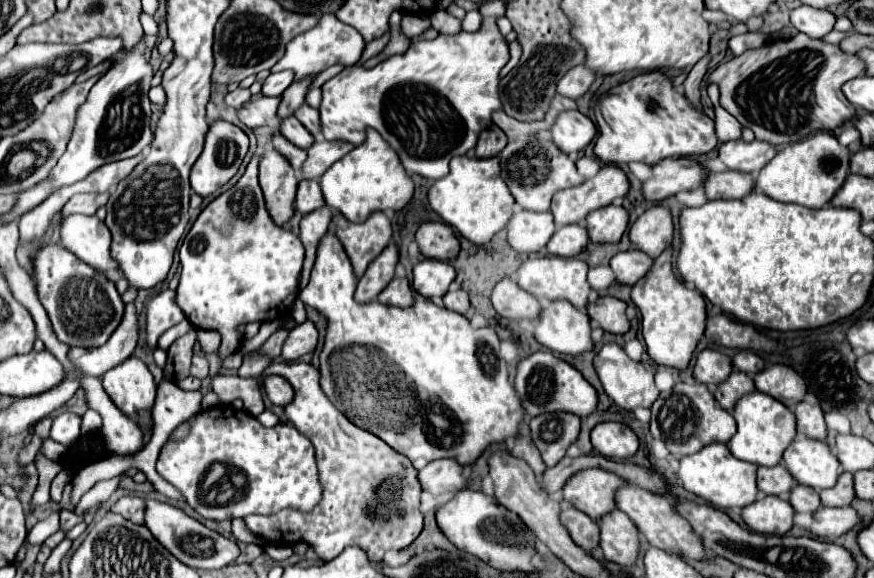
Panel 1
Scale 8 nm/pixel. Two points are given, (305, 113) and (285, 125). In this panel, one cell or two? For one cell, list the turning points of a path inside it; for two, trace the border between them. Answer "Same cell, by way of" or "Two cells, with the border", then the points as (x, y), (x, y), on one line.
Two cells, with the border (294, 115), (306, 127), (306, 130), (308, 130), (308, 132), (310, 132), (310, 134), (314, 136), (316, 140)

